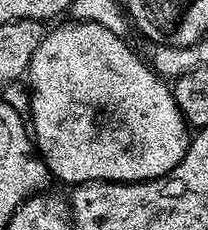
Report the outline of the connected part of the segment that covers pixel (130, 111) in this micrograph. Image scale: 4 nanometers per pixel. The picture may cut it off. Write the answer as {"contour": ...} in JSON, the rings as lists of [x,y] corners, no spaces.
{"contour":[[[75,20],[67,26],[57,26],[50,29],[44,40],[35,48],[35,56],[31,56],[27,71],[27,85],[30,92],[30,110],[28,117],[31,119],[31,137],[35,143],[35,149],[41,155],[41,161],[49,170],[54,179],[62,178],[68,184],[80,184],[82,182],[145,182],[148,178],[158,178],[167,172],[171,172],[183,160],[191,141],[191,130],[187,125],[184,115],[177,107],[176,98],[173,95],[170,83],[160,77],[148,61],[145,62],[128,46],[122,35],[111,32],[103,24],[83,22]]]}

